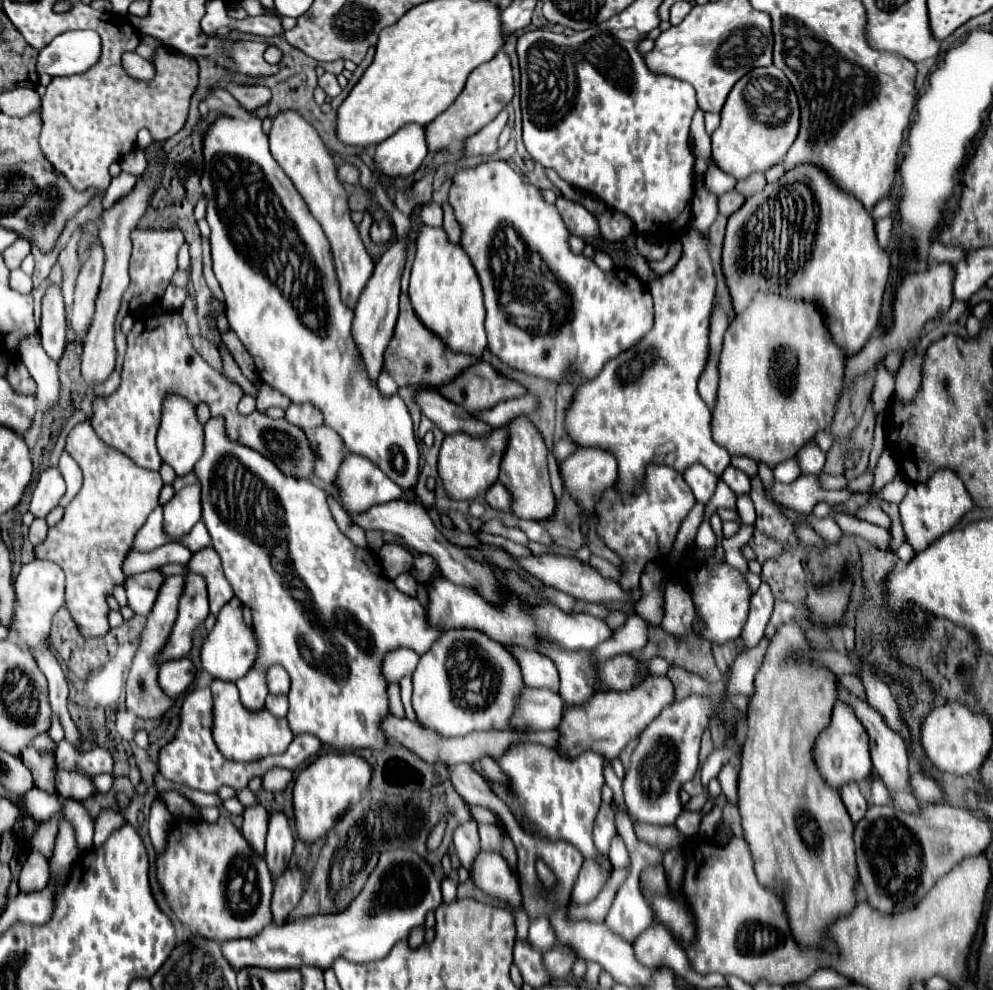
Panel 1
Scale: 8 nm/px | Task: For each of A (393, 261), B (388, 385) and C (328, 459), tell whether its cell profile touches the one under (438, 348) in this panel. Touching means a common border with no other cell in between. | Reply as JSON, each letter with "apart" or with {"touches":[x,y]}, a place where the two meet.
{"A":{"touches":[393,332]},"B":{"touches":[392,377]},"C":"apart"}

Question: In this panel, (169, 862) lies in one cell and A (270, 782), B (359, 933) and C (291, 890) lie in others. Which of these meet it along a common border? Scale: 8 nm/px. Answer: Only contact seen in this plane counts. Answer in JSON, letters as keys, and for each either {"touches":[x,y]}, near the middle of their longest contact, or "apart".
{"A":"apart","B":{"touches":[260,931]},"C":{"touches":[270,901]}}

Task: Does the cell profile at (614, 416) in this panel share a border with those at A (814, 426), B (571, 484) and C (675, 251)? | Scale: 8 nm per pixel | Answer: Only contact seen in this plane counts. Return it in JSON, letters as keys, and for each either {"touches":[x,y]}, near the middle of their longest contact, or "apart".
{"A":{"touches":[713,439]},"B":{"touches":[607,450]},"C":{"touches":[678,260]}}

